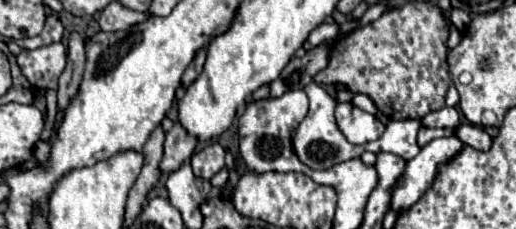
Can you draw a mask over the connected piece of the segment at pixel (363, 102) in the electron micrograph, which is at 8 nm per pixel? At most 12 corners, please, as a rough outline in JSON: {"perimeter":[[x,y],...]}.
{"perimeter":[[355,93],[351,103],[375,115],[375,103],[363,93]]}

